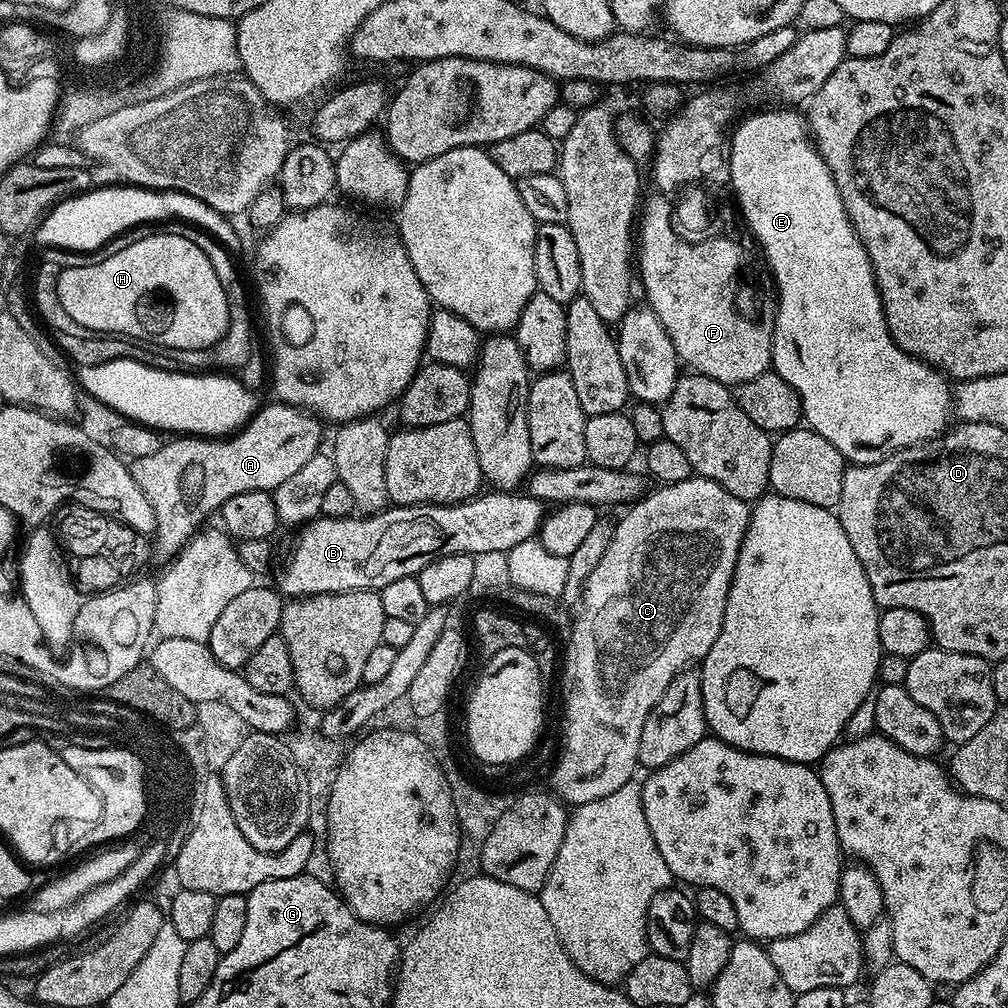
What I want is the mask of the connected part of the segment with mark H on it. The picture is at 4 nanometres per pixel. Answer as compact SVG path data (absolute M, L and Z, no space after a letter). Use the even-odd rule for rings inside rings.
M160 230L153 231L152 236L143 238L140 242L135 242L126 250L111 255L110 258L106 258L106 262L95 263L94 266L74 266L73 268L63 269L58 278L58 298L66 309L66 314L70 314L70 318L74 318L74 322L78 322L78 326L86 326L89 333L115 334L133 340L145 340L148 344L155 344L157 348L173 348L174 350L209 348L214 346L226 334L230 322L226 291L222 290L222 285L218 282L218 277L214 274L210 260L203 253L201 245L195 239L182 238L178 234L164 234Z

